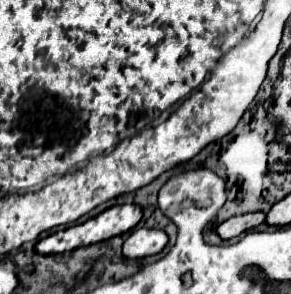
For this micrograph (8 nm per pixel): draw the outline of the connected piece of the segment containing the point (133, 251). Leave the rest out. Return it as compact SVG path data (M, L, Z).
M140 227L128 235L128 239L122 245L122 253L130 259L140 259L140 257L160 253L166 247L166 243L168 243L168 237L164 231Z

